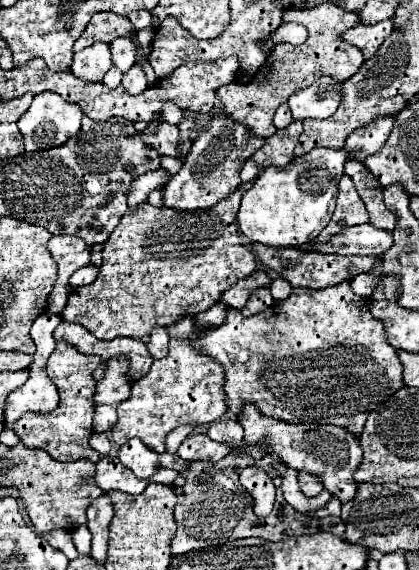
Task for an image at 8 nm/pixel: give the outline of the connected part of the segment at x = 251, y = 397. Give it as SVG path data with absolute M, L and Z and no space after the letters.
M343 281L317 291L297 287L285 301L273 303L253 317L243 317L239 309L227 307L225 321L213 329L197 331L193 317L183 317L165 329L169 337L187 339L197 353L217 359L225 371L223 391L231 413L239 415L243 403L257 403L261 413L269 417L281 417L283 421L295 423L331 423L359 435L369 411L403 387L397 351L385 341L383 323L371 315L369 307L371 299L357 297L351 291L349 281Z

